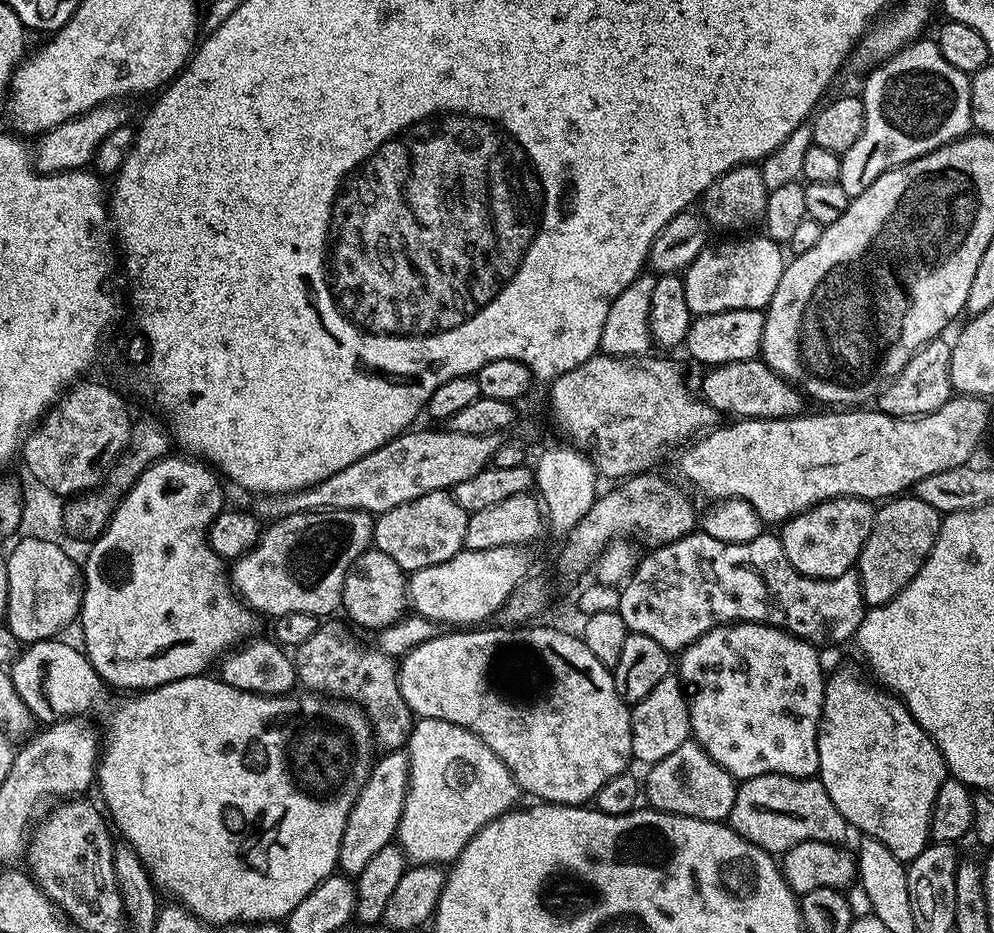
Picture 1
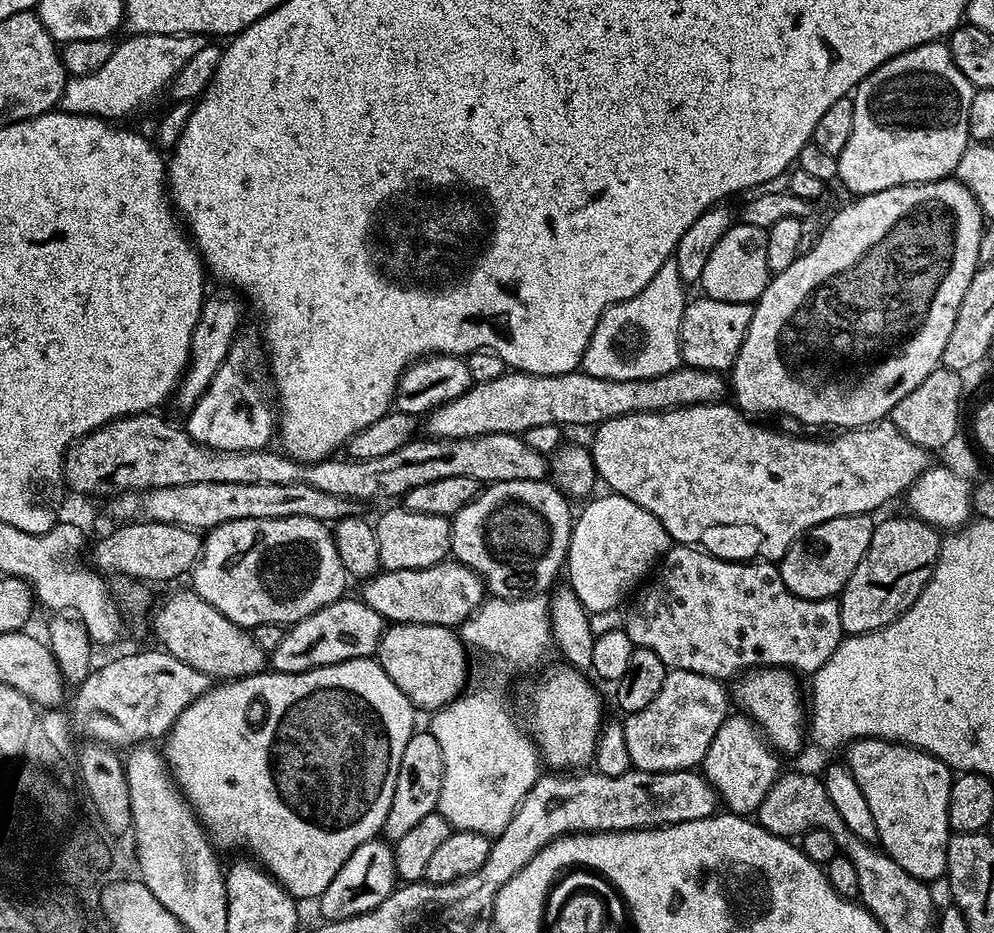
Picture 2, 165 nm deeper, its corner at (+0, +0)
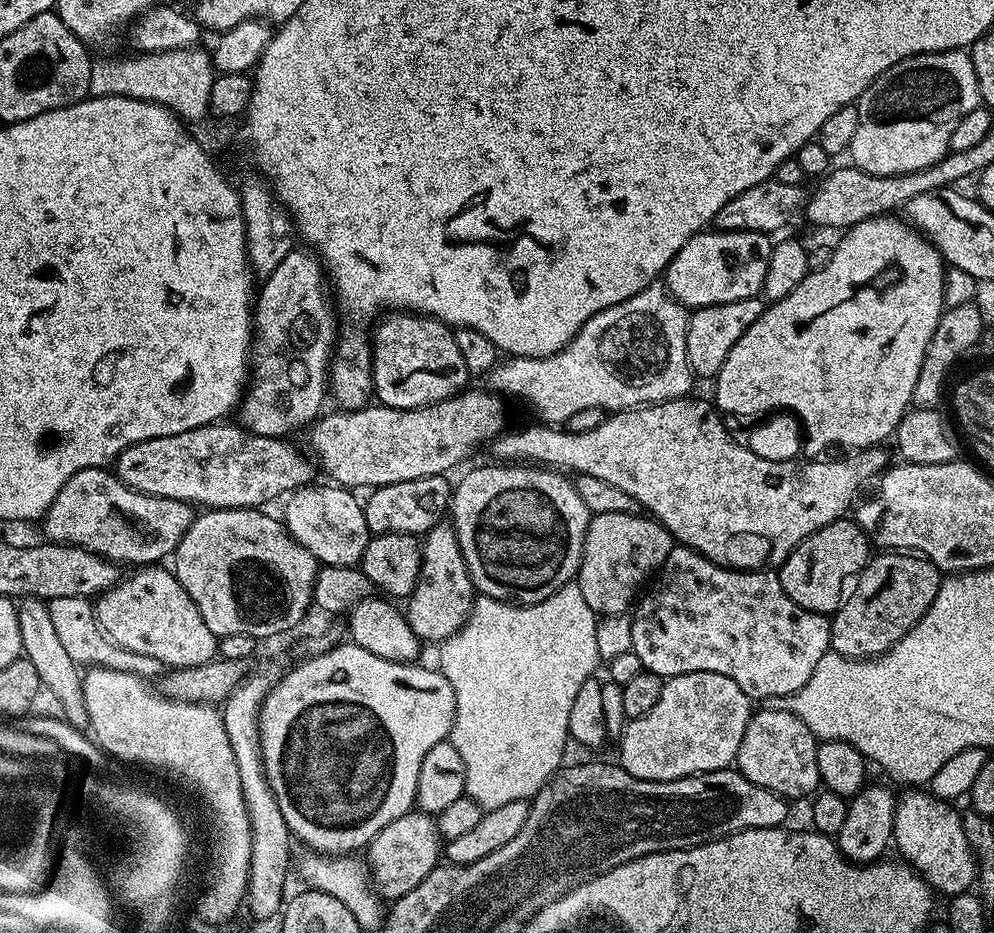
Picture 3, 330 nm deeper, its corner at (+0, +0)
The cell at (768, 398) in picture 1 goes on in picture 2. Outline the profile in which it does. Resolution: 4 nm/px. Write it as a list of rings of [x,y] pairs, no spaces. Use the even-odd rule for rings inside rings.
[[[687,366],[678,367],[658,378],[630,382],[594,378],[583,370],[557,376],[532,376],[528,372],[508,370],[502,378],[473,384],[458,398],[427,413],[427,435],[438,440],[469,440],[482,434],[523,434],[530,430],[530,426],[599,426],[606,420],[628,413],[662,412],[686,405],[719,403],[727,392],[728,384],[721,373]]]

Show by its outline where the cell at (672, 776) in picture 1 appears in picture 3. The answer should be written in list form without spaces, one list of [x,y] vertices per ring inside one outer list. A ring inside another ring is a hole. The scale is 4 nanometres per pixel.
[[[764,706],[762,710],[753,711],[750,722],[746,726],[746,734],[742,734],[742,746],[738,746],[738,754],[734,761],[735,767],[750,782],[762,786],[773,792],[775,796],[793,798],[792,796],[808,796],[821,787],[820,775],[818,774],[818,750],[817,739],[813,732],[794,714],[786,710],[774,710]]]

